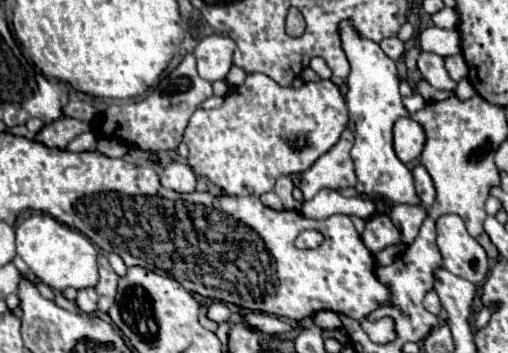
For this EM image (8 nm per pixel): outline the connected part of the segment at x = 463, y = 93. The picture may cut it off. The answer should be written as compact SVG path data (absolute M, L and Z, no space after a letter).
M463 78L463 80L457 84L457 88L455 88L455 96L457 96L459 100L469 100L469 98L475 96L475 88L471 88L471 84L469 84L467 78Z

